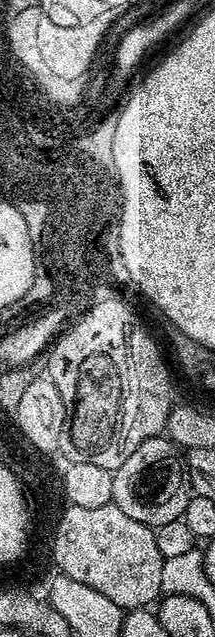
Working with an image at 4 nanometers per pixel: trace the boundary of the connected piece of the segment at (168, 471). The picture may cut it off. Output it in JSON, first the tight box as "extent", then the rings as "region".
{"extent":[113,436,191,528],"region":[[[158,436],[137,443],[131,456],[113,471],[113,500],[131,520],[154,528],[184,518],[191,497],[191,487],[182,455],[168,437]]]}

